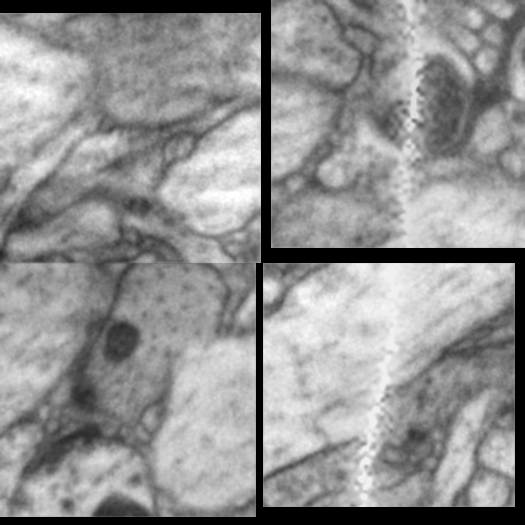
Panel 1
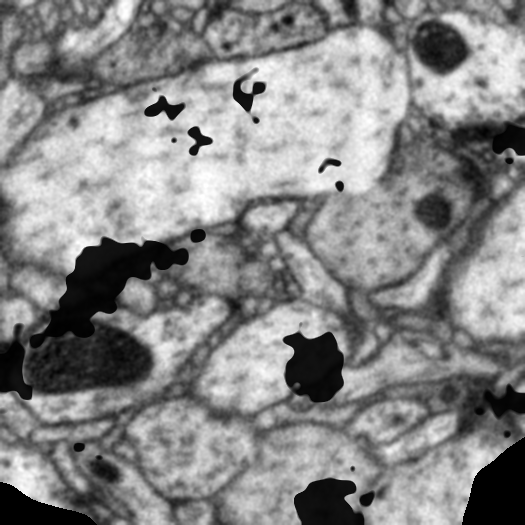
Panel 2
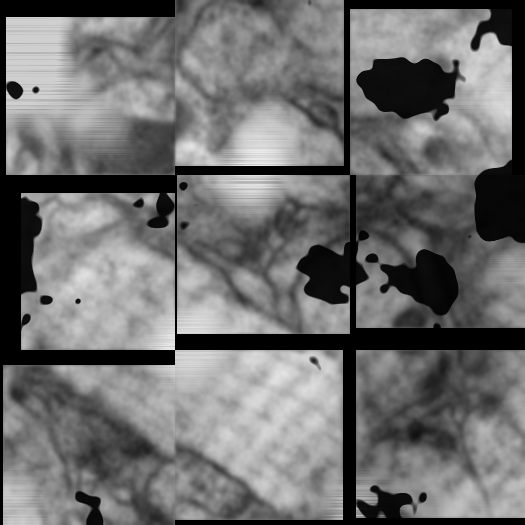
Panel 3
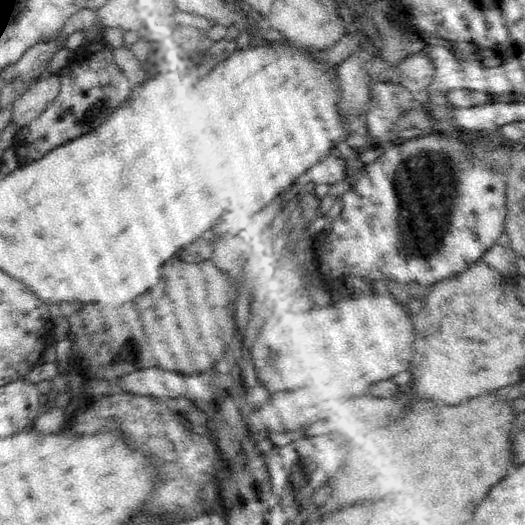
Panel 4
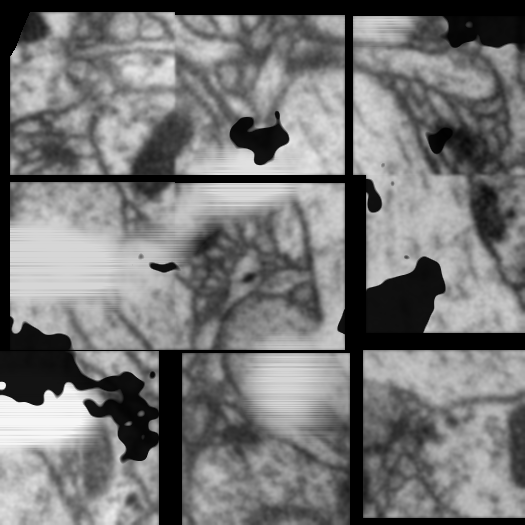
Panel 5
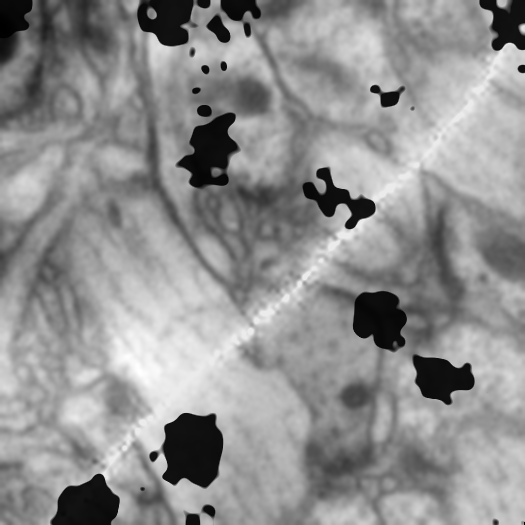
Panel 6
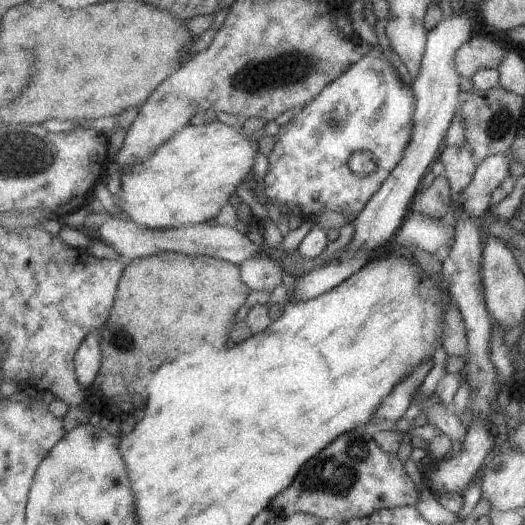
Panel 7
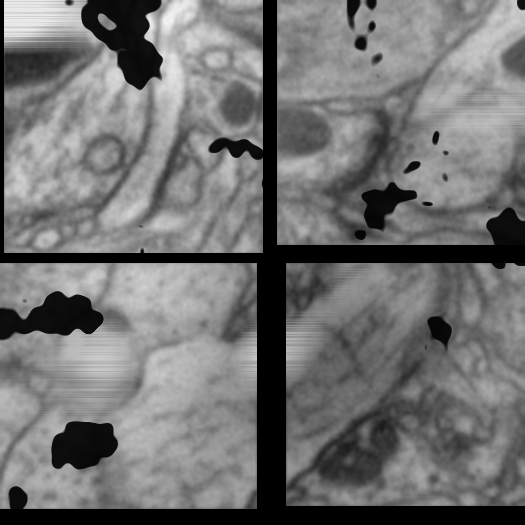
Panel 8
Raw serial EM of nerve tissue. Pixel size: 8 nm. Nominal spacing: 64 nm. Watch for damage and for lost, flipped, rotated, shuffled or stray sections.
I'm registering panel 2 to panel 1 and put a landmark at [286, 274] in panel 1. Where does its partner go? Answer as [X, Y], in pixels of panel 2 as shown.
[242, 228]

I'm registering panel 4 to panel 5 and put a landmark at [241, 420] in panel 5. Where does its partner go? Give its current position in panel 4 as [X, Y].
[192, 401]

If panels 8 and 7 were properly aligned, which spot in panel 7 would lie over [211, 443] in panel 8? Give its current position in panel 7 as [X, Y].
[208, 470]

